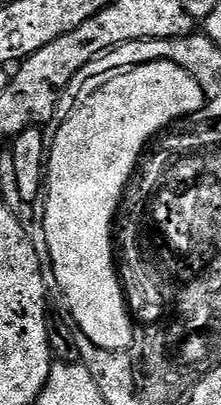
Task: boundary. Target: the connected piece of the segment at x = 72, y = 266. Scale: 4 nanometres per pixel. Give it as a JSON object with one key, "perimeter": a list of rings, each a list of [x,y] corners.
{"perimeter":[[[169,61],[152,62],[118,73],[99,86],[88,99],[88,105],[81,109],[79,106],[68,114],[65,121],[59,122],[60,130],[57,131],[56,138],[51,138],[50,141],[46,158],[46,196],[43,198],[44,245],[52,260],[56,285],[64,292],[64,301],[72,312],[70,322],[76,334],[83,335],[96,351],[118,355],[128,347],[130,329],[132,333],[136,333],[130,311],[128,319],[124,315],[116,279],[110,267],[108,249],[108,225],[112,209],[116,209],[116,197],[120,197],[120,185],[124,185],[124,177],[128,177],[128,169],[132,169],[132,157],[136,157],[140,141],[150,136],[157,129],[156,125],[164,125],[168,117],[176,117],[176,113],[188,113],[188,109],[203,110],[205,103],[202,87],[198,87],[198,83],[194,83],[192,76],[182,71],[182,67]]]}

